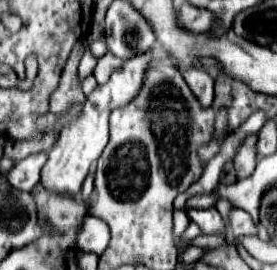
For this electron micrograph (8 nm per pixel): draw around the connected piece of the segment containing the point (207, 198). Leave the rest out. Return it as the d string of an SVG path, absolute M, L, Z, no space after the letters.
M215 192L199 194L199 196L193 196L193 198L187 200L187 204L185 204L185 212L187 212L189 208L211 208L211 206L215 206L215 202L217 202Z

